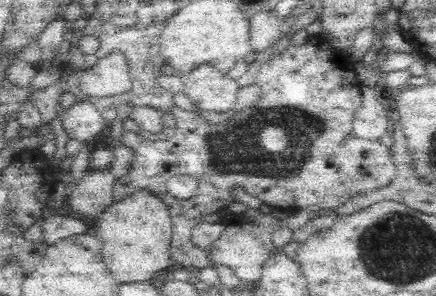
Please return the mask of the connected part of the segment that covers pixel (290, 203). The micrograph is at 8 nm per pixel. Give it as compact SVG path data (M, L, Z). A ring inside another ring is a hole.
M311 36L307 43L290 45L280 55L271 57L259 69L255 82L261 86L259 101L221 124L210 124L195 112L175 106L175 125L166 138L151 140L133 131L123 134L121 143L136 153L136 161L129 175L117 179L110 205L125 201L141 191L158 199L166 207L172 221L170 256L183 267L199 269L212 265L207 249L194 245L192 229L201 216L226 209L231 203L228 193L232 185L245 187L263 205L275 207L275 213L286 217L309 205L318 205L323 212L330 212L352 195L389 185L397 175L397 158L391 147L353 135L352 121L354 113L363 103L363 85L357 78L353 63L341 52L332 50L322 37ZM181 175L188 175L198 183L195 199L199 199L199 205L205 211L181 211L182 199L169 195L167 181Z

